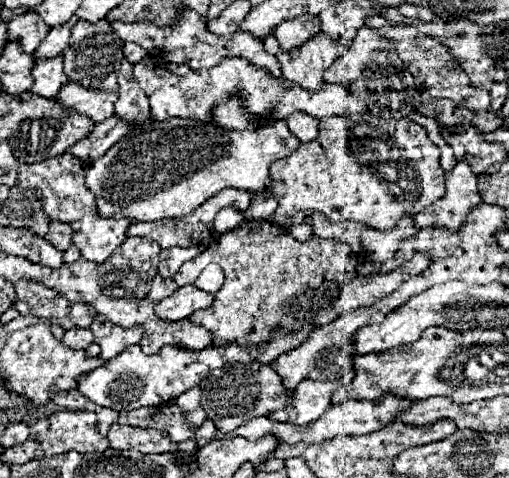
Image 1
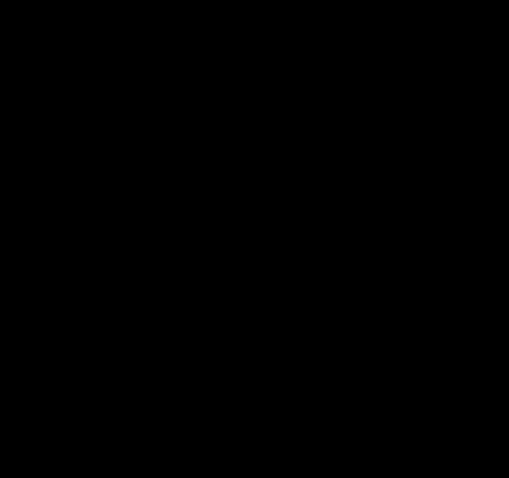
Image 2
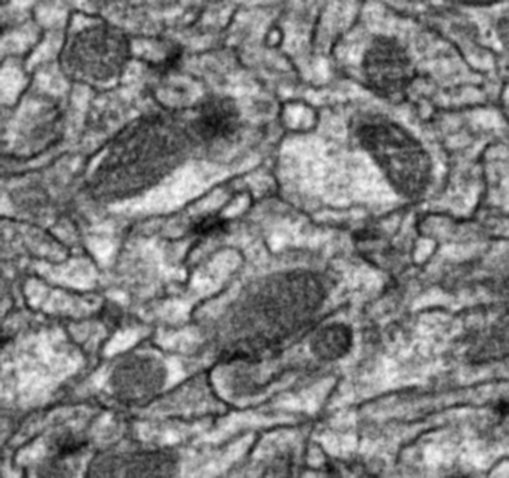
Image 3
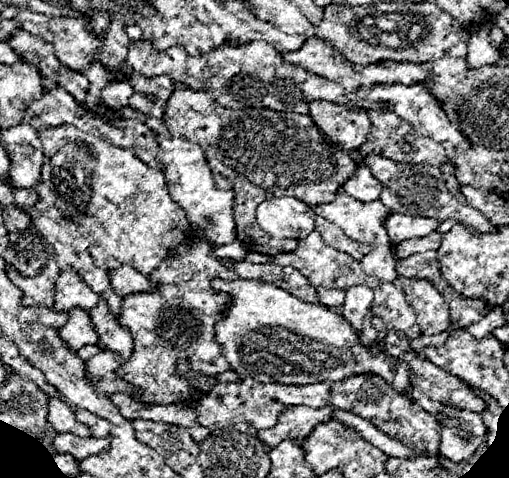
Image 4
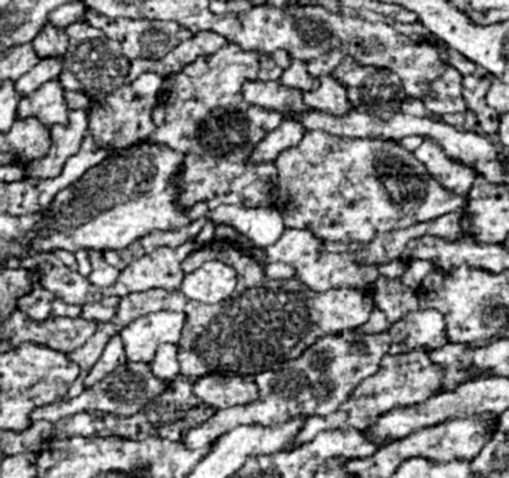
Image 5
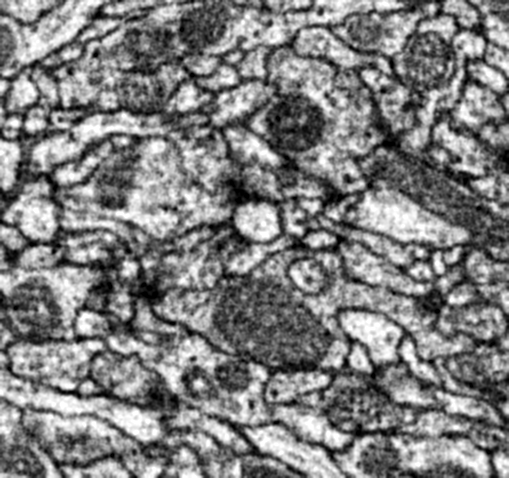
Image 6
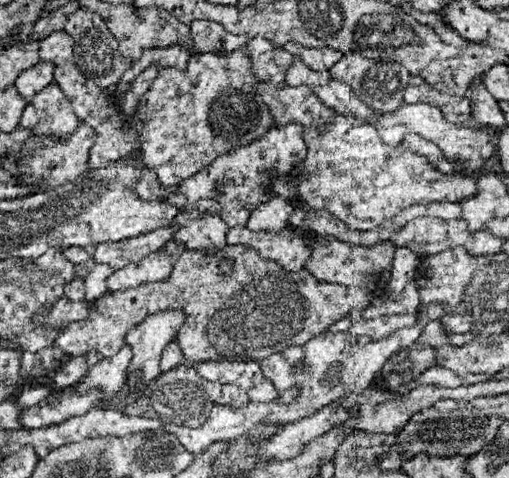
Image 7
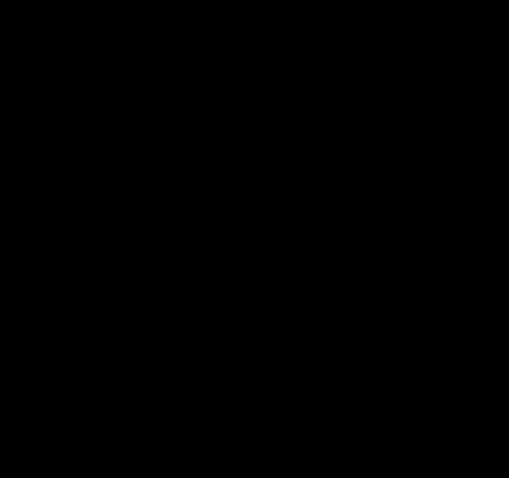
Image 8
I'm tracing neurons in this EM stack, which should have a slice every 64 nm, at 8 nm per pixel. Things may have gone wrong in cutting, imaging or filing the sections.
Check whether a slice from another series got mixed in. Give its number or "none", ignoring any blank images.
none

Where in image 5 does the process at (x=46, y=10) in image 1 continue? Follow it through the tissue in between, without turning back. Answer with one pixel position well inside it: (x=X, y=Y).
(x=52, y=42)

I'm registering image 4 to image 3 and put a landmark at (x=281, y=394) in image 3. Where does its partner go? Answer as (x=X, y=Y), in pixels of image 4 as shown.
(x=319, y=82)

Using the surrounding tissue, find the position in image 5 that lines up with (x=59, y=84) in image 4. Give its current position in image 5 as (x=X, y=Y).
(x=468, y=242)

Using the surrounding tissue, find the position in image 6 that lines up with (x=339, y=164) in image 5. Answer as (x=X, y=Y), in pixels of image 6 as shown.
(x=181, y=158)

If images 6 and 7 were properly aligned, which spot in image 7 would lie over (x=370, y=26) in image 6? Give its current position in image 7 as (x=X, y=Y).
(x=153, y=19)

